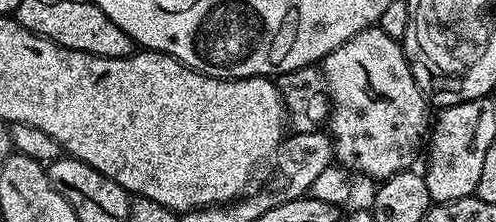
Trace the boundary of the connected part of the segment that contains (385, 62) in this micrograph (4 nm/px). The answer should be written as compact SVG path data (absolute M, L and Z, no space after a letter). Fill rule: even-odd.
M366 28L332 50L320 62L320 67L322 75L326 77L326 90L330 93L328 135L334 141L337 163L350 169L351 173L363 172L364 175L371 176L374 182L381 182L398 172L407 171L413 165L410 163L418 156L418 147L421 144L423 147L424 137L428 132L428 101L418 89L401 43L388 38L382 28Z

